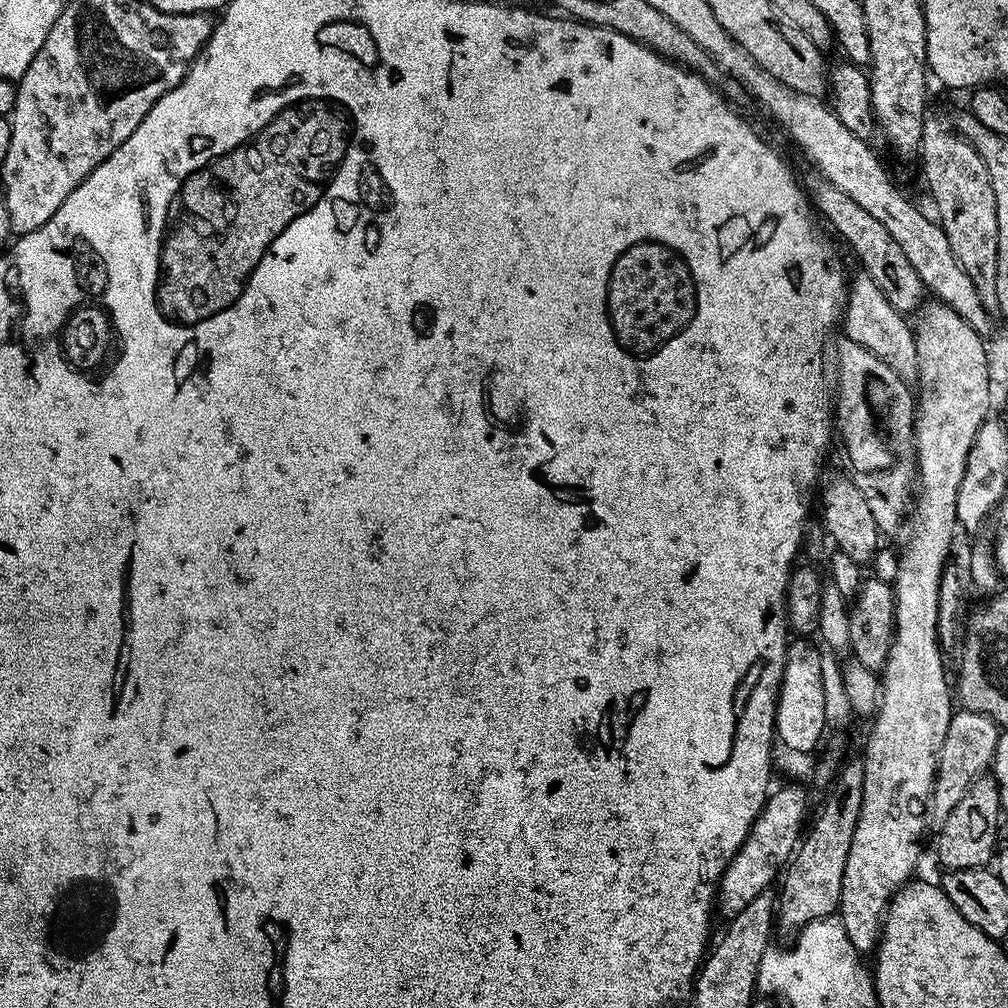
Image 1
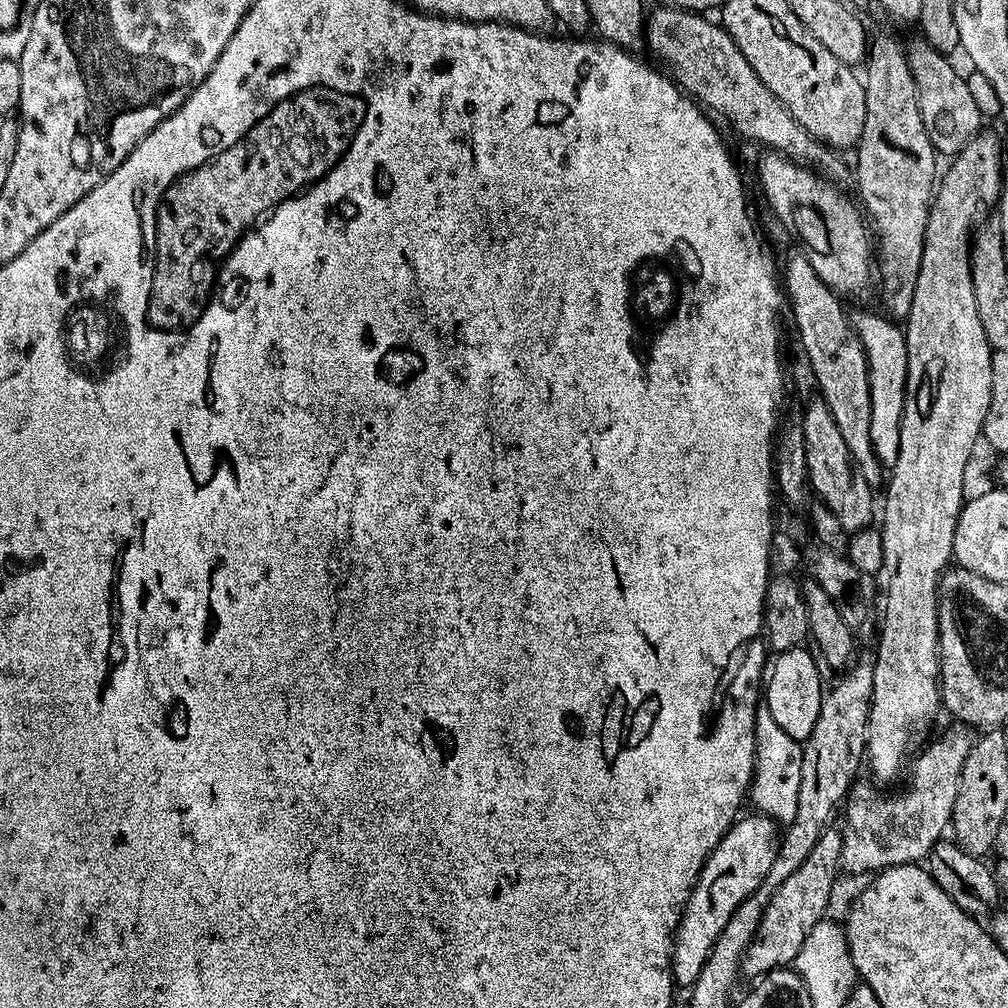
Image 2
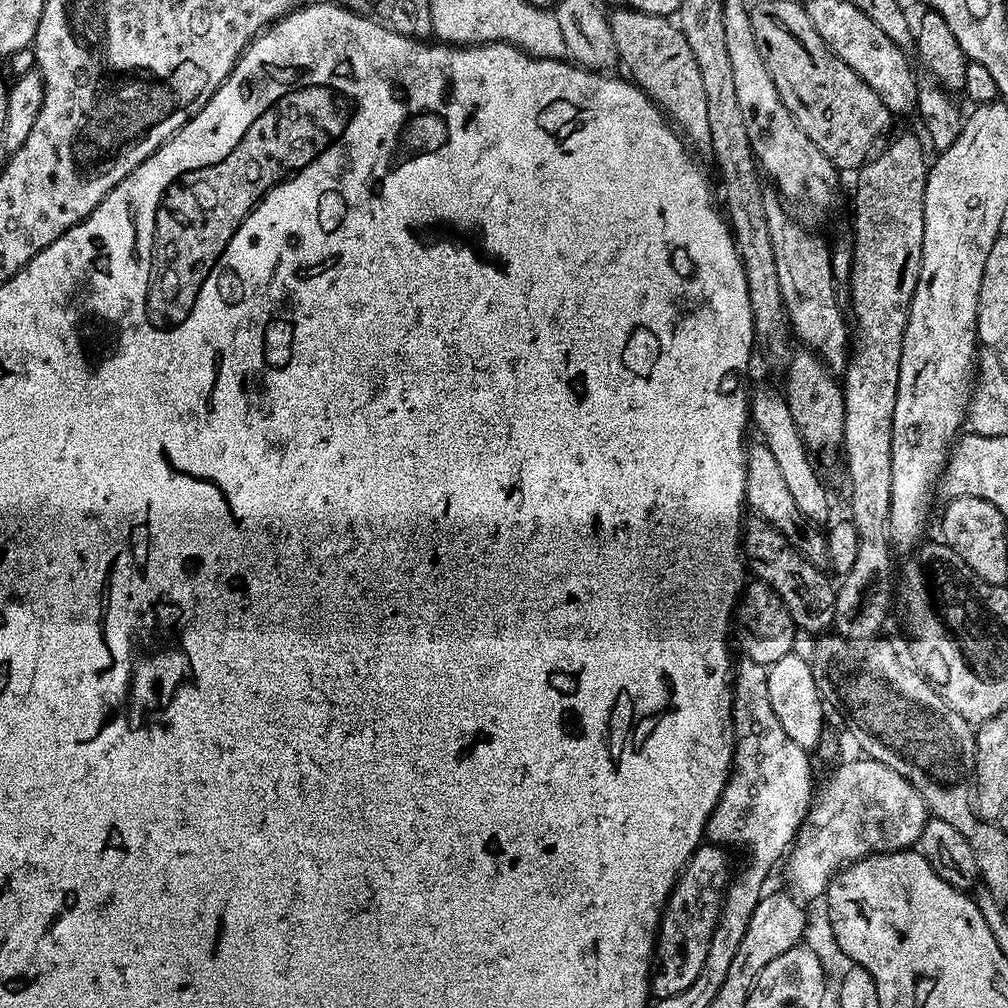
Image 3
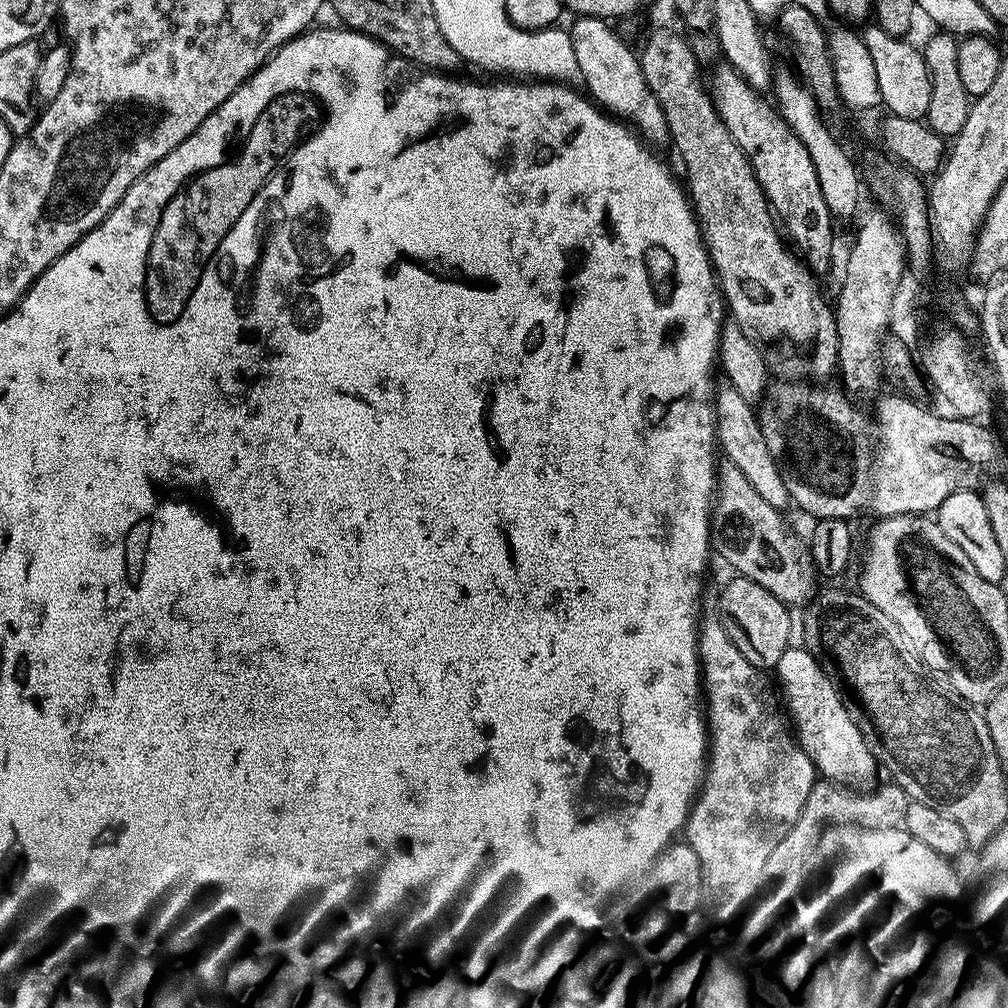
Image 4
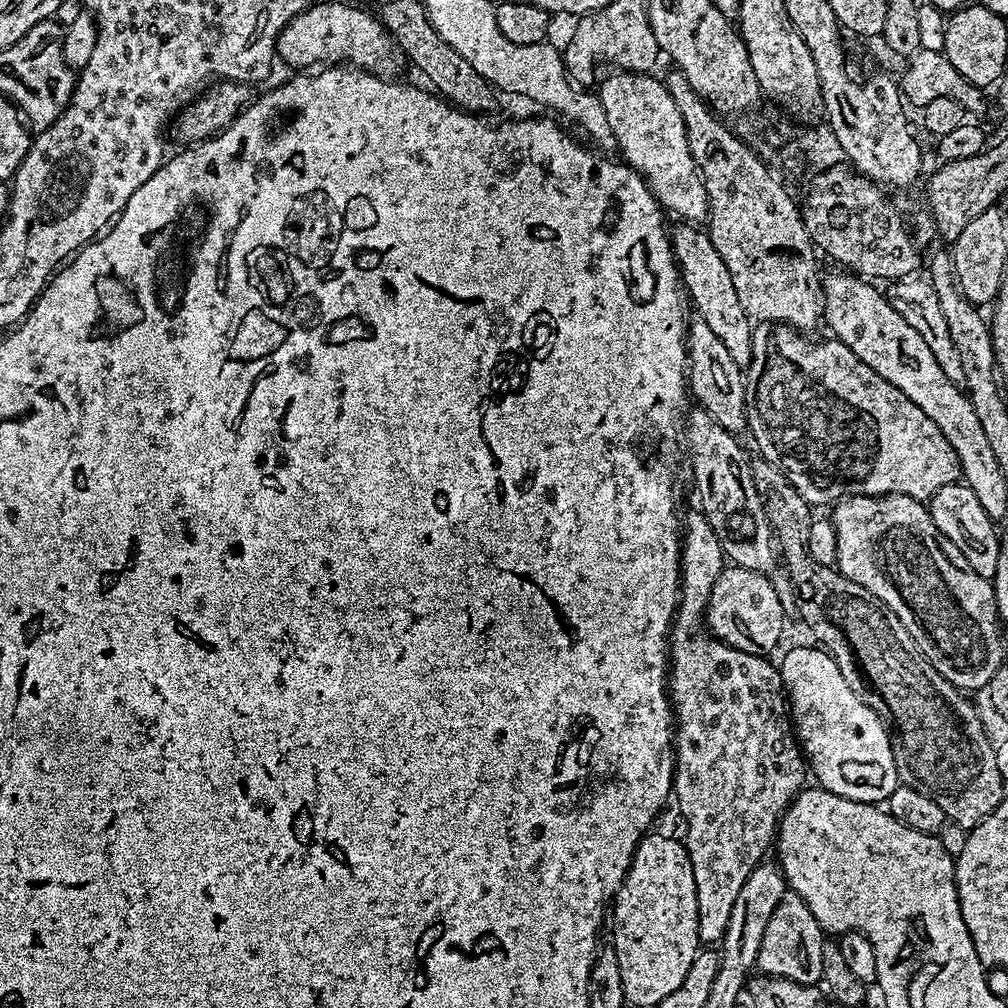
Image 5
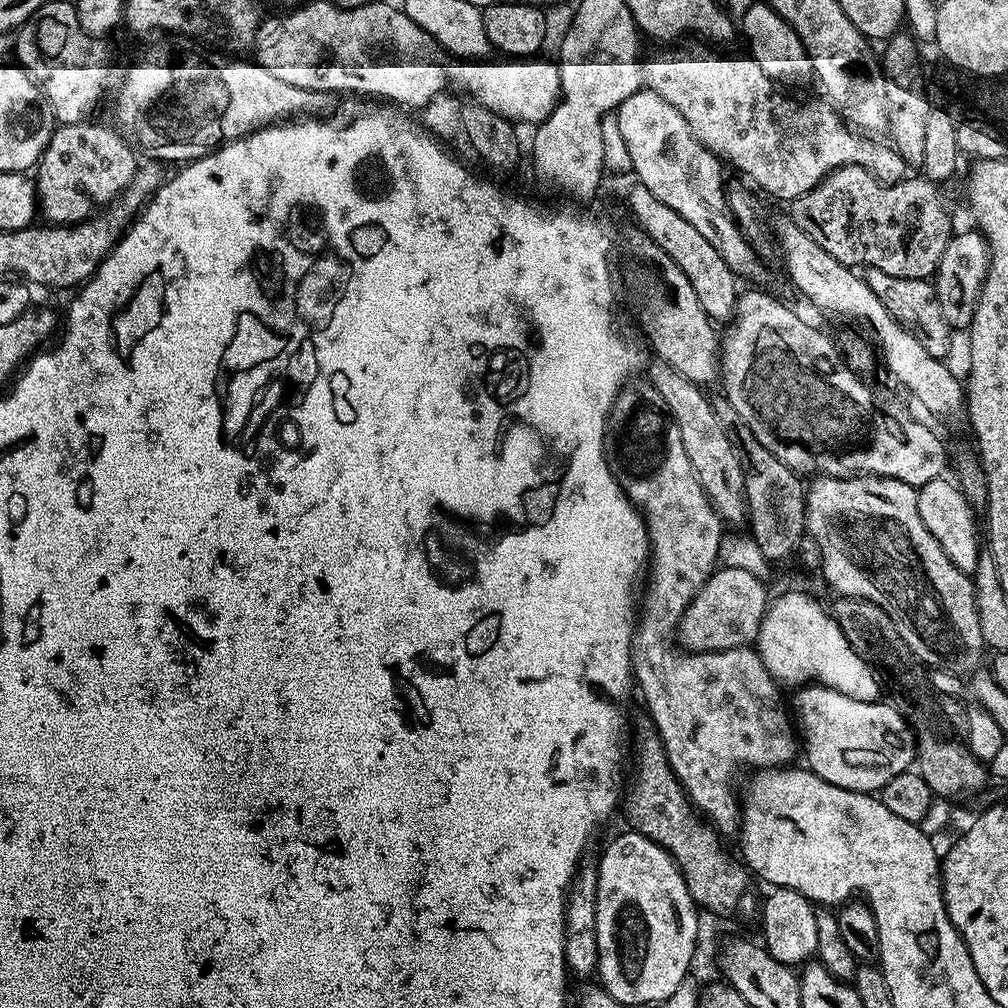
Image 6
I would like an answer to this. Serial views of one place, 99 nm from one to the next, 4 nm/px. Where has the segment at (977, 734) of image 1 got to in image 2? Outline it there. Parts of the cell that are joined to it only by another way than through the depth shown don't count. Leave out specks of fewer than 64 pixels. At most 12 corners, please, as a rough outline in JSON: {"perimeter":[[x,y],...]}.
{"perimeter":[[969,725],[915,757],[901,792],[853,784],[840,868],[923,861],[949,831]]}

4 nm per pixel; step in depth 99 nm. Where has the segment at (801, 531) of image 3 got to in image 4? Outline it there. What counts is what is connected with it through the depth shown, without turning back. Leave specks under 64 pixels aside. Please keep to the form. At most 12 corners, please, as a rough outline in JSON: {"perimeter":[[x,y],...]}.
{"perimeter":[[717,387],[716,437],[723,459],[770,506],[790,497],[757,409]]}

